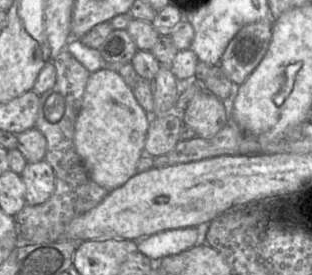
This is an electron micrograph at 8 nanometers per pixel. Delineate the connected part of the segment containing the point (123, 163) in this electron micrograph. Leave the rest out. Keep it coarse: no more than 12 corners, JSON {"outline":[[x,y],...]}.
{"outline":[[117,71],[91,73],[75,149],[108,193],[136,174],[151,116]]}

